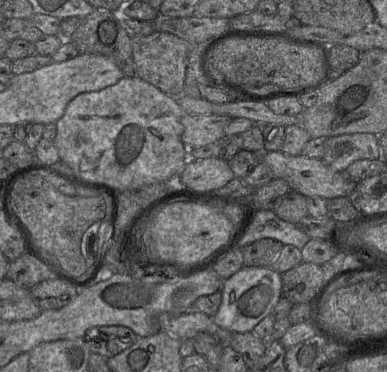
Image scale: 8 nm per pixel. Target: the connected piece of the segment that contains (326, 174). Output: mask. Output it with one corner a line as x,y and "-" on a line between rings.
279,150
260,153
260,161
270,167
275,178
285,180
292,191
297,191
305,197
319,196
325,199
348,197
357,183
350,180
345,171
337,171
328,167
322,159
309,158
304,155
290,156

